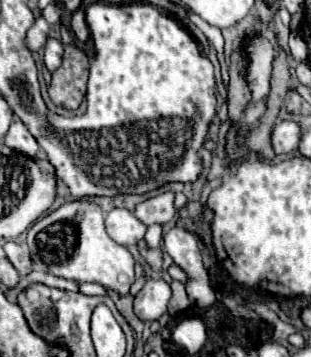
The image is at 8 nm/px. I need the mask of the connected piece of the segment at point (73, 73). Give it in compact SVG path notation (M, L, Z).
M64 45L64 61L52 73L52 81L48 93L52 101L64 109L78 109L88 83L88 57L74 45Z

